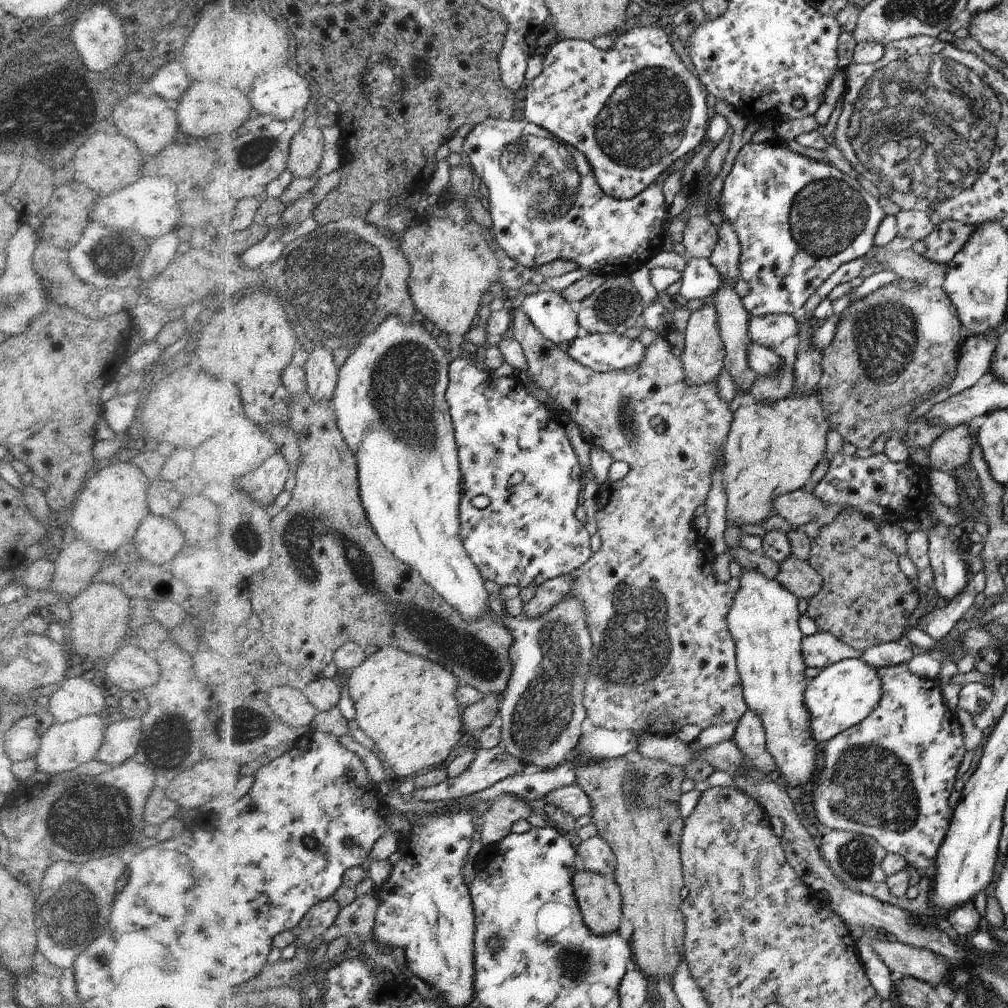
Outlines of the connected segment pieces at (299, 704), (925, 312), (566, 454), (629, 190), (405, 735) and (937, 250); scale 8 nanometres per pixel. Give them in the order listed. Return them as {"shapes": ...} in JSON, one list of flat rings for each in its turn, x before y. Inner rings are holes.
{"shapes":[[[283,685,274,688,268,701,278,720,294,728,312,726,320,713,302,686]],[[897,283,884,285,862,299,851,302,849,306,841,312,841,319,837,324,834,338,830,347,822,352,821,367,823,370,823,385,821,404,825,416,829,419,830,430,836,430,844,439,844,442,853,444,856,448,868,449,873,442,881,443,886,437,892,435,894,429,905,427,906,413,910,412,915,405,920,405,923,401,935,396,942,388,949,387,956,376,956,365,958,364,958,354,964,343,964,337,960,335,961,319,953,301,946,294,943,287,929,288,920,283,916,283,909,289,902,289]],[[465,354,461,359,453,361,451,363,451,383,447,392,447,399,457,428,457,441,461,448,461,465,465,474,465,494,461,504,463,522,461,533,465,538,466,548,469,550,472,562,480,569,486,580,496,582,500,588,510,585,517,586,519,589,530,586,530,584,538,586,549,580,570,575,587,562,588,558,592,556,592,550,590,550,591,534,588,534,589,529,584,530,584,523,574,516,576,506,578,506,578,496,580,496,580,492,583,492,583,482,580,482,580,472,583,472,583,470,580,470,578,458,574,454,575,450,572,450,568,437,564,434,564,428,556,422,556,419,550,418,548,410,524,388,524,383,520,382,518,377,496,378,492,371,480,369,481,364,479,362,466,360],[480,494,490,498,489,506,484,509,478,509,472,505,472,498,480,496]],[[659,22,655,26,648,26,642,28,635,28,628,31,626,34,620,36,615,40,614,49,603,51,594,47,590,41,584,39,572,39,565,41,557,41,551,47,550,52,544,55,543,70,540,75,536,76,527,86,526,98,524,106,525,120,545,128,551,132,556,138,564,141,568,147,577,148,582,151,590,160,593,166,593,171,597,177,598,184,601,185,603,191,611,197,618,199,629,199,640,192,644,191,654,181,661,181,662,177,666,175,667,168,678,160,681,156,686,156,704,141,704,134,706,134,706,122,708,122,708,104,706,104,706,87,698,82,696,76,692,76,684,64,680,62,680,58,676,56,674,48,669,40,669,30,664,22]],[[385,646,351,673,348,685,357,711,356,722,376,742,391,775,411,777,426,768,444,764,464,738,464,707,457,695,462,685,460,678,438,661]],[[953,220,938,223,924,240,928,248,924,256,946,266,954,255,967,244,976,229,974,225]]]}

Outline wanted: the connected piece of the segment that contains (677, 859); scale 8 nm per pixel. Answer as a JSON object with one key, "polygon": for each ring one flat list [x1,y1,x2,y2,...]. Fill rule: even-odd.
{"polygon":[[618,757,615,759,608,759,605,761,596,761,595,763,575,763,576,767,576,784,580,785,580,788,588,795,592,805,592,823,597,828,596,836,603,838,613,850,615,854,617,863,615,868,614,880,617,881,619,887,622,889,622,894,624,896,624,916,628,919,628,922,633,926,633,934,631,940,631,950,633,951,635,962,637,963,637,968,644,974,652,978,658,978,658,980,664,980,668,984,672,985,673,975,677,972,677,968,681,964,681,961,685,958,685,935,686,935,686,920,684,912,682,912,682,904,684,900,680,896,682,888,685,886,684,877,684,865,681,861,681,839,683,830,685,828,684,816,681,812,680,797,682,795,680,791,680,784,686,778,686,773,684,767,681,765,673,766,668,764,665,760,647,760,643,758,641,762,628,763,626,762,626,757],[630,777,634,777,637,780,637,785,639,786,639,792,637,793,637,798,628,797,625,794,625,784,629,781]]}

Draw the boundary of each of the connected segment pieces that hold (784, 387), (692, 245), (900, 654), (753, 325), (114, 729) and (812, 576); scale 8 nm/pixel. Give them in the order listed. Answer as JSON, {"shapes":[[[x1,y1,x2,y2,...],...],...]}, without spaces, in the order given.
{"shapes":[[[783,362,778,375,757,377,749,394,761,405,773,405,787,399,795,392,795,376,793,370]],[[707,216,692,217,687,222,682,236,685,254,692,258,708,259,713,253,718,237,715,225]],[[890,641,876,647,867,648,861,659,875,669,891,667,902,663,908,664,915,655,916,649,909,643]],[[770,313,749,320,749,337,752,342,772,350,778,348,786,338,798,334,798,318,792,314]],[[109,716,102,746,96,759,117,767,130,760,139,747,142,736,141,719]],[[791,554,779,566,776,580,789,589,798,599,809,601,822,588,823,578,811,567,809,561,803,561]]]}

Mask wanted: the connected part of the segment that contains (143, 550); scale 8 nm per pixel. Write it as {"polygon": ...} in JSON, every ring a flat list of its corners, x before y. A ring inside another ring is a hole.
{"polygon":[[148,514,137,528,133,542,140,561,161,566,174,559,182,550,184,536,173,520]]}

